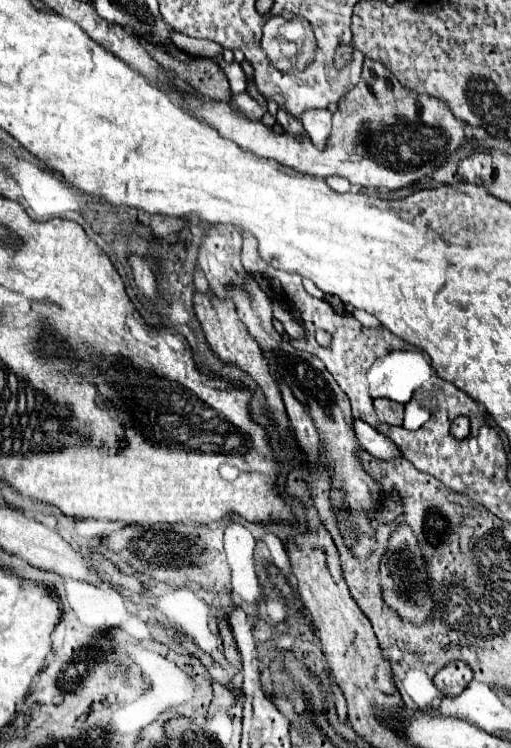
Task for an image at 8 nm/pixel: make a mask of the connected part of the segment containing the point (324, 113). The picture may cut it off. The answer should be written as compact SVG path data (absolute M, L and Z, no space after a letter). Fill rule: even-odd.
M321 110L321 112L305 112L305 116L301 116L301 124L305 128L305 132L309 134L311 142L317 148L327 148L327 140L331 136L331 112L329 110Z

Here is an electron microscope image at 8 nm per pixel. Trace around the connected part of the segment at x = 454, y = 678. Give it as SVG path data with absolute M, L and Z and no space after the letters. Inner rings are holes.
M451 662L447 664L443 670L439 670L433 678L433 684L437 686L437 690L443 694L443 696L451 696L451 698L457 698L471 682L473 678L473 672L467 664L463 662Z

